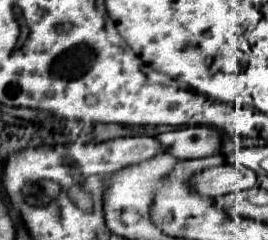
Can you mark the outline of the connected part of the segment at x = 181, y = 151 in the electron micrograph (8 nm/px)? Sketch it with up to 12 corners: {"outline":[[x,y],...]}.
{"outline":[[204,125],[160,133],[166,153],[182,159],[214,155],[220,131]]}

